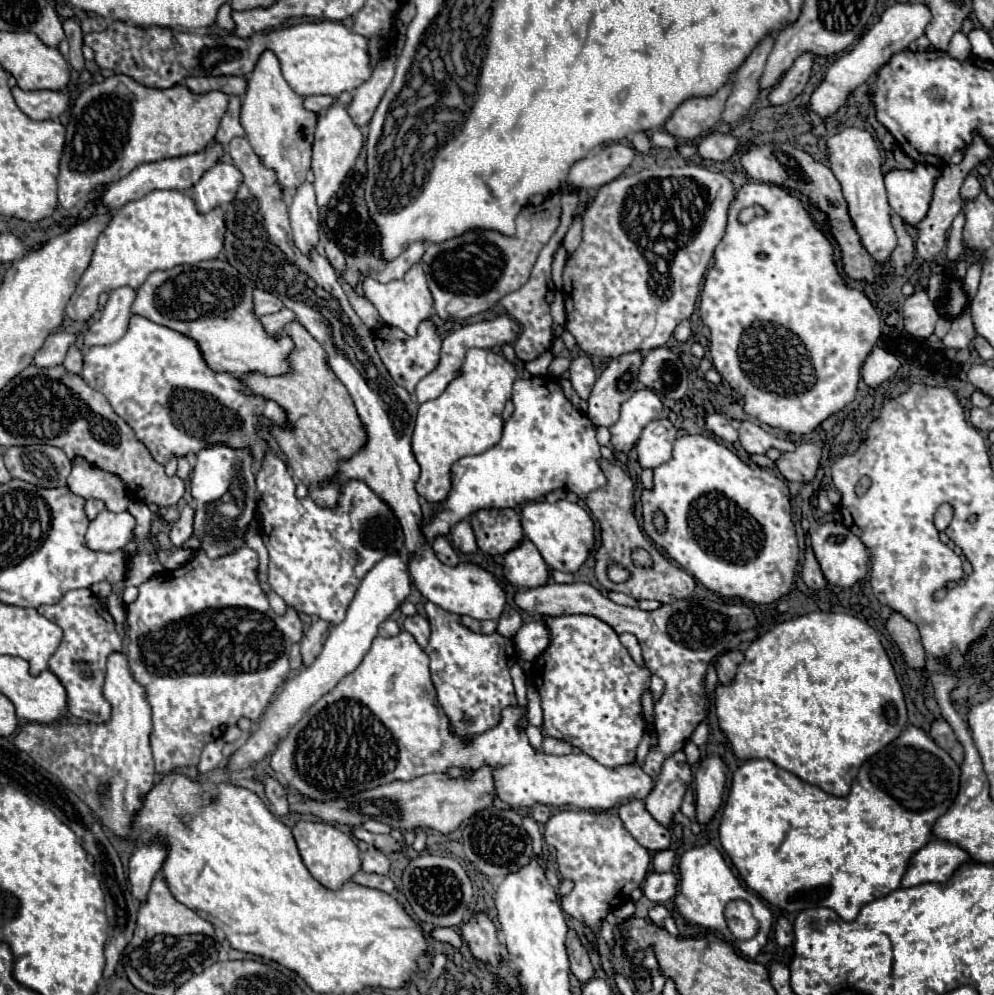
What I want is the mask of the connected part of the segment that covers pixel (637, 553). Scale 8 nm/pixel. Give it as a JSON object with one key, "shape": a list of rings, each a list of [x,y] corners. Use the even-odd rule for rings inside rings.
{"shape":[[[634,548],[632,550],[632,560],[634,560],[636,566],[642,566],[642,568],[650,568],[652,566],[652,558],[644,548]]]}

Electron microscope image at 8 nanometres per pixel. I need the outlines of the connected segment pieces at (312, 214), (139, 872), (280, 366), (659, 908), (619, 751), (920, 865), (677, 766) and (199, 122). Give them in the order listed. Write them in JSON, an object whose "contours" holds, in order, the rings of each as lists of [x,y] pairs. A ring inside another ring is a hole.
{"contours":[[[[302,182],[296,188],[292,204],[288,204],[288,214],[292,222],[294,244],[308,254],[318,244],[318,206],[314,198],[314,186]]],[[[158,842],[142,844],[130,858],[128,866],[128,878],[132,884],[132,896],[138,902],[144,902],[148,896],[150,882],[154,880],[156,872],[162,868],[162,862],[166,858],[166,848]]],[[[204,260],[194,266],[182,264],[172,270],[164,272],[152,272],[146,282],[136,290],[136,300],[132,302],[132,314],[140,314],[156,324],[168,326],[184,336],[190,336],[198,342],[206,364],[216,372],[230,372],[234,376],[248,376],[252,372],[264,374],[264,376],[282,376],[292,370],[288,356],[294,350],[294,342],[290,336],[278,336],[268,334],[260,322],[260,318],[254,314],[254,284],[234,270],[224,260]]],[[[656,904],[656,906],[650,908],[650,912],[648,912],[648,918],[650,918],[654,924],[658,924],[658,926],[662,926],[662,922],[664,922],[666,916],[670,916],[670,912],[668,912],[666,906],[662,906],[662,904]]],[[[542,616],[542,620],[550,630],[550,646],[544,650],[544,654],[538,656],[532,672],[532,682],[538,688],[544,710],[544,722],[540,726],[542,734],[580,748],[584,754],[608,768],[634,762],[636,748],[646,730],[642,720],[640,696],[650,684],[650,670],[638,668],[628,650],[620,644],[618,634],[606,622],[594,616]]],[[[932,838],[922,850],[918,850],[902,878],[902,886],[916,886],[924,882],[946,882],[958,866],[970,860],[970,854],[952,842]]],[[[676,752],[664,762],[654,790],[646,798],[646,810],[664,828],[674,824],[674,814],[680,812],[686,784],[692,782],[692,770],[684,752]]],[[[114,74],[102,84],[88,86],[74,102],[66,126],[66,146],[58,174],[60,206],[66,210],[82,206],[92,190],[122,180],[144,162],[176,158],[206,148],[218,132],[226,106],[228,94],[218,90],[194,94],[184,84],[154,90],[126,74]]]]}

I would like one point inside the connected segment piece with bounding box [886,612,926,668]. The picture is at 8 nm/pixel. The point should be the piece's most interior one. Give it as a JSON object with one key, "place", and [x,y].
{"place":[904,633]}

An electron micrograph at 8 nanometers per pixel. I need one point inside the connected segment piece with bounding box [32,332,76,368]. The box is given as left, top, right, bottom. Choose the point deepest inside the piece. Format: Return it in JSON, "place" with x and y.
{"place":[52,353]}

